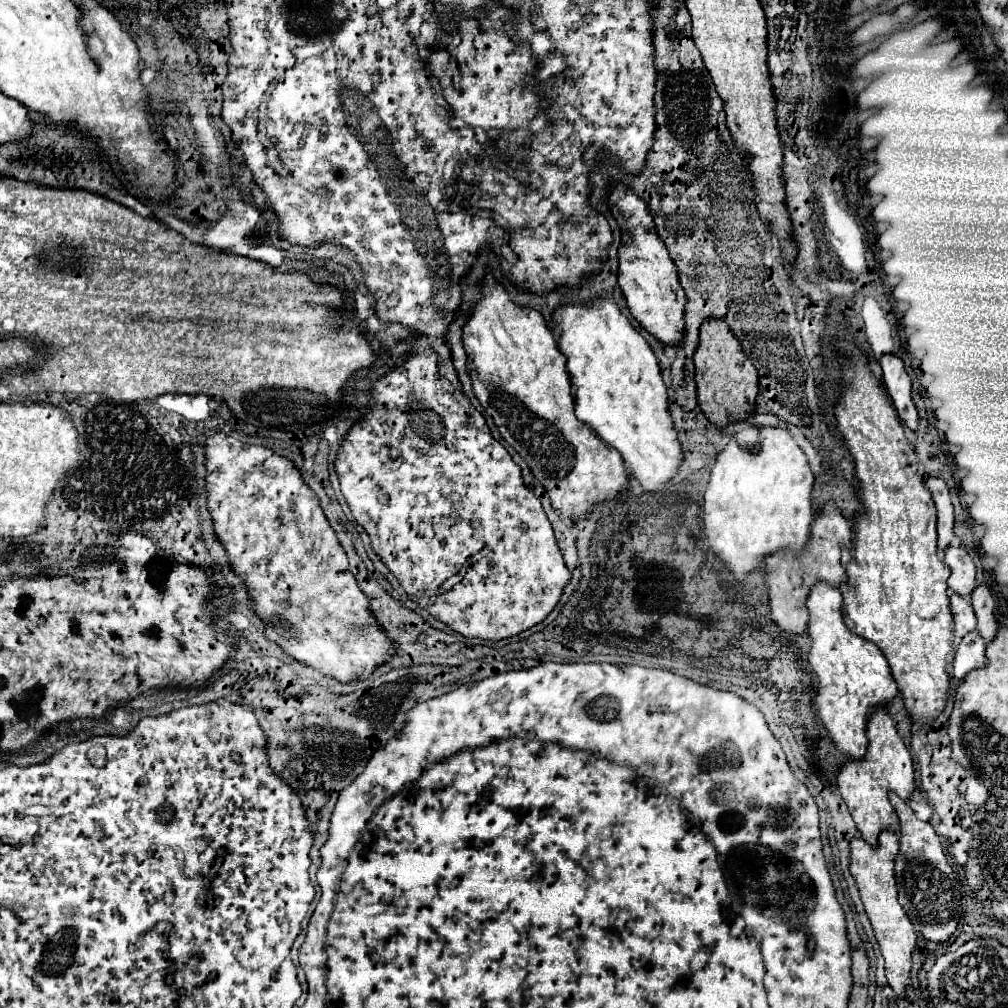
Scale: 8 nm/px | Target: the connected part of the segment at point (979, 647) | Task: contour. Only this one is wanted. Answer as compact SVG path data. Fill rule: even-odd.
M972 630L962 638L956 650L954 658L954 678L964 678L970 670L984 666L986 662L986 644L984 638L978 634L978 630Z

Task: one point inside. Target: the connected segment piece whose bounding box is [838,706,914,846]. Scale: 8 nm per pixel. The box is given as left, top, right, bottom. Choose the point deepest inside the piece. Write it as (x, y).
(864, 782)

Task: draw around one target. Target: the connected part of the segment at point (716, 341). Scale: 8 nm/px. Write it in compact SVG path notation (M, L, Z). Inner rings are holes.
M712 318L700 326L700 342L694 352L694 364L698 404L710 422L722 428L734 420L742 420L752 414L758 394L758 370L754 368L744 348L740 346L740 340L732 334L724 320Z

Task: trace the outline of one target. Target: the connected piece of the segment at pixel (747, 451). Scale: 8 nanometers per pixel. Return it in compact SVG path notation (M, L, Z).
M748 424L744 430L732 434L730 442L716 456L702 504L704 534L710 548L716 552L718 558L726 562L726 566L734 574L730 576L730 580L744 580L744 576L750 574L754 568L762 568L762 560L766 554L774 554L782 548L800 550L806 544L810 534L810 522L814 518L810 494L812 484L814 474L810 470L810 462L786 428Z

